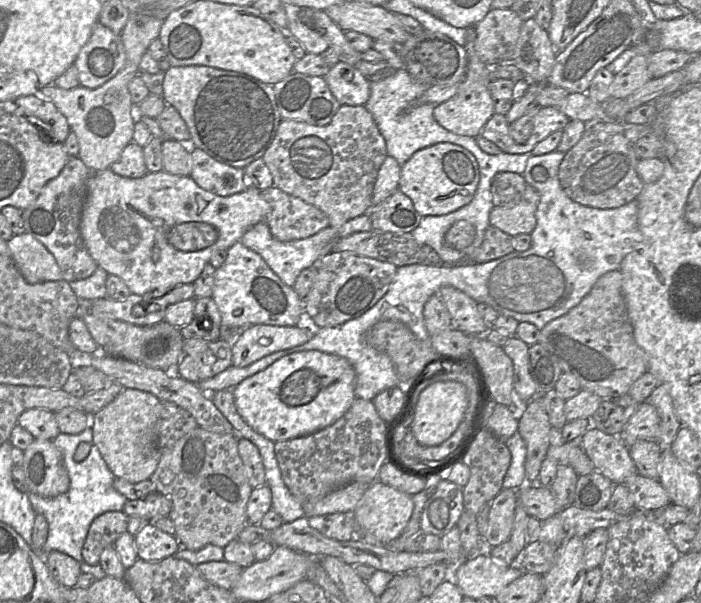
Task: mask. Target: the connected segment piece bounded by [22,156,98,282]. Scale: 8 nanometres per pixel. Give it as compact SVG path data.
M78 156L70 157L60 173L43 187L36 200L22 212L26 233L31 234L53 254L62 272L63 280L67 282L85 279L91 276L98 267L85 247L80 233L82 210L87 193L87 181L91 175L92 171Z

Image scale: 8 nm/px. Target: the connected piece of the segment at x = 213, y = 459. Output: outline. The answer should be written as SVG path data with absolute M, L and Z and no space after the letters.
M198 426L184 437L179 439L171 447L161 451L160 460L155 472L151 475L150 480L155 484L156 491L169 497L172 501L172 509L169 517L172 519L176 529L176 537L181 543L181 547L197 551L207 545L226 547L232 540L237 539L238 534L247 524L246 506L253 488L250 486L244 471L242 459L238 453L238 436L235 434L217 434L209 432Z

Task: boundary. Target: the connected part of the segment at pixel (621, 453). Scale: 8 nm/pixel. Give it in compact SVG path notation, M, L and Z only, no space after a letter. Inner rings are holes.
M589 428L581 435L580 443L595 470L615 485L625 484L631 476L638 473L629 449L617 435Z

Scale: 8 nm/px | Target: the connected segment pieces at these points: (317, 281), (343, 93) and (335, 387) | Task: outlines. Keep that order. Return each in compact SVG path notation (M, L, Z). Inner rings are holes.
M349 251L330 252L309 268L313 273L311 289L304 298L304 312L320 327L334 327L361 316L388 291L397 266Z
M338 62L323 76L340 105L365 105L370 96L370 82L354 67Z
M318 350L288 354L232 389L243 420L274 443L320 431L340 419L355 400L356 374L343 357Z

